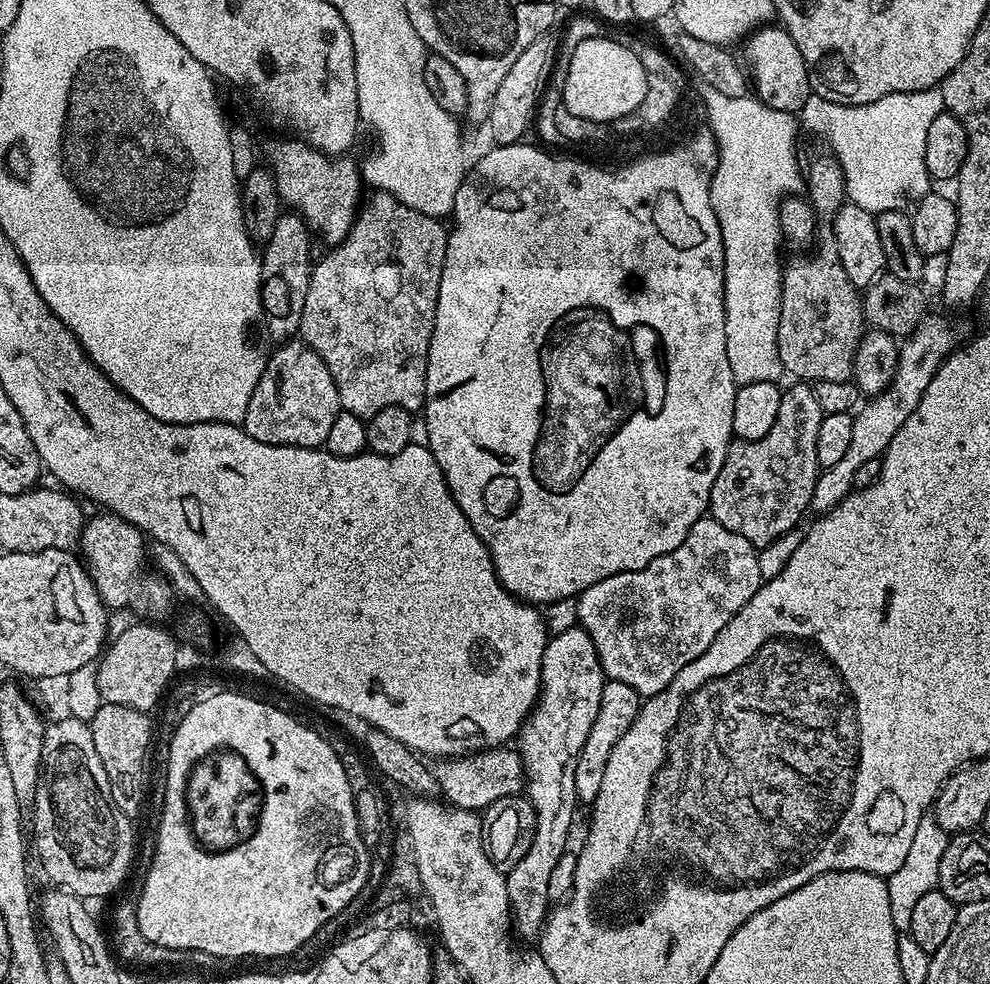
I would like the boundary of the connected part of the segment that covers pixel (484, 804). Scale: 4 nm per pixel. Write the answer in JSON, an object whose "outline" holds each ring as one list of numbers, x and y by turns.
{"outline":[[508,746,488,748,439,761,433,771,443,799,452,807,481,811,504,797,519,795,526,782,524,764,519,751,510,749]]}

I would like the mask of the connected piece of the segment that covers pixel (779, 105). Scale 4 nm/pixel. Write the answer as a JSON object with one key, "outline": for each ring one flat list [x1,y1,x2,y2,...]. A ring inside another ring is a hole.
{"outline":[[783,26,772,27,757,28,743,41,743,63,752,66,752,82,757,99,770,105,772,109,795,115,812,95,811,73,808,71,808,64,802,58,802,50,794,46,794,38,790,38,790,34]]}

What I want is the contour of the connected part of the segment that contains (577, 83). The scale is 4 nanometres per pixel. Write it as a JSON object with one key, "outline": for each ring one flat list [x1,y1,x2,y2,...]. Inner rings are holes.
{"outline":[[607,34,591,36,578,42,570,58,563,89,566,110,578,118,611,125,624,115,635,113,646,98,648,78,648,72,639,61,635,47,627,48,622,41,611,40]]}

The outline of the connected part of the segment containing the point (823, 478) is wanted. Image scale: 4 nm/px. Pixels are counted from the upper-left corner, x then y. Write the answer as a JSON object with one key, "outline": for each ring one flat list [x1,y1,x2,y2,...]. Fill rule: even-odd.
{"outline":[[925,315,923,322,899,345,900,357,896,377,887,390,871,397,867,401,868,405,865,403,853,415,854,434,850,437,850,447,846,449,846,455,835,466,823,469,822,474,816,477,810,505,813,513,816,511,816,514,823,514,841,504,849,492,853,491,854,476,858,474,858,469,864,463,870,462,870,458,883,457,885,450,890,446,890,438,898,434,906,418,910,418,910,414,918,406,926,386,930,386,930,378,934,378,944,359,957,347,955,326,944,316,932,315]]}

